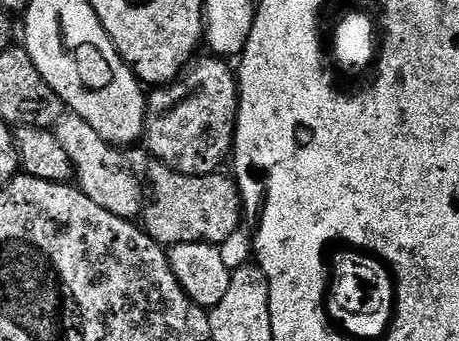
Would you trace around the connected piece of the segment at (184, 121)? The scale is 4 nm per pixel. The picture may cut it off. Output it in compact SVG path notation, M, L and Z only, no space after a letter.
M202 57L174 83L156 88L148 96L145 126L147 152L170 169L194 177L204 177L222 170L226 161L228 164L235 147L235 124L239 122L240 91L236 70L232 66L230 69L226 60Z

